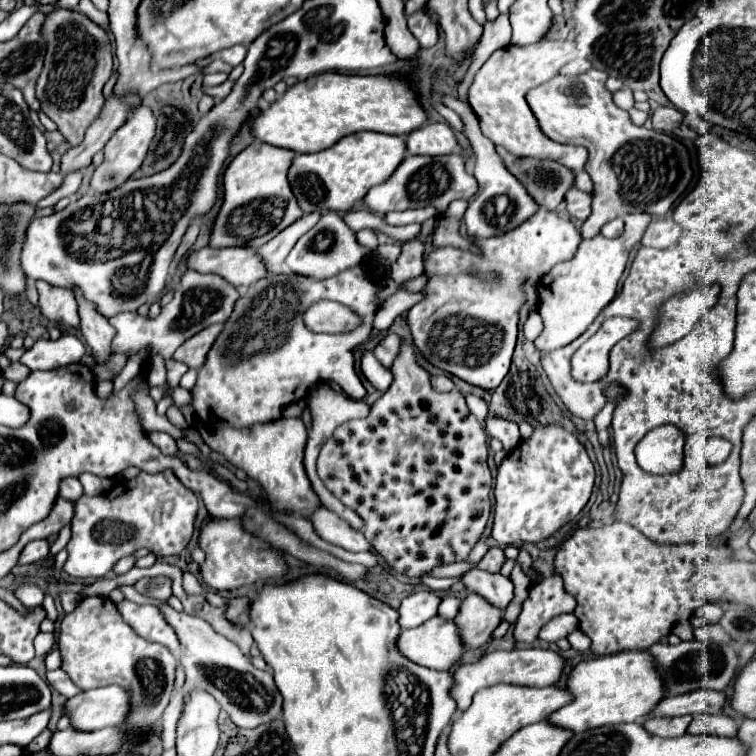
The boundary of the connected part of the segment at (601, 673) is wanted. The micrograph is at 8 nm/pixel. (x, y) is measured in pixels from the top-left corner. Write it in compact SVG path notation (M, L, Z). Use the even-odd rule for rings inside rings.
M620 651L616 655L582 661L570 673L568 689L572 691L576 701L554 711L548 717L548 721L552 721L558 727L572 729L574 733L602 725L632 723L632 721L640 723L642 717L650 715L652 709L658 705L658 701L666 697L658 663L648 651Z

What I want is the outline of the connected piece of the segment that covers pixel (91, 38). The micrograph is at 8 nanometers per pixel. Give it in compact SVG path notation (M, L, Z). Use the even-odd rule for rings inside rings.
M60 9L46 15L44 37L48 43L44 69L36 85L42 111L56 123L68 145L80 145L86 129L98 117L104 95L102 89L112 75L112 51L106 33L78 11Z

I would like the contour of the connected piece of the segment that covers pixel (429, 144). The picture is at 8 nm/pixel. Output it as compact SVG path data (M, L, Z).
M428 123L416 131L412 131L406 139L406 147L410 155L450 155L458 149L458 139L450 125L446 123Z

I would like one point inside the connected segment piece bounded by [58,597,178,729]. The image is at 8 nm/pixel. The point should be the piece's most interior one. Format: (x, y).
(98, 648)

